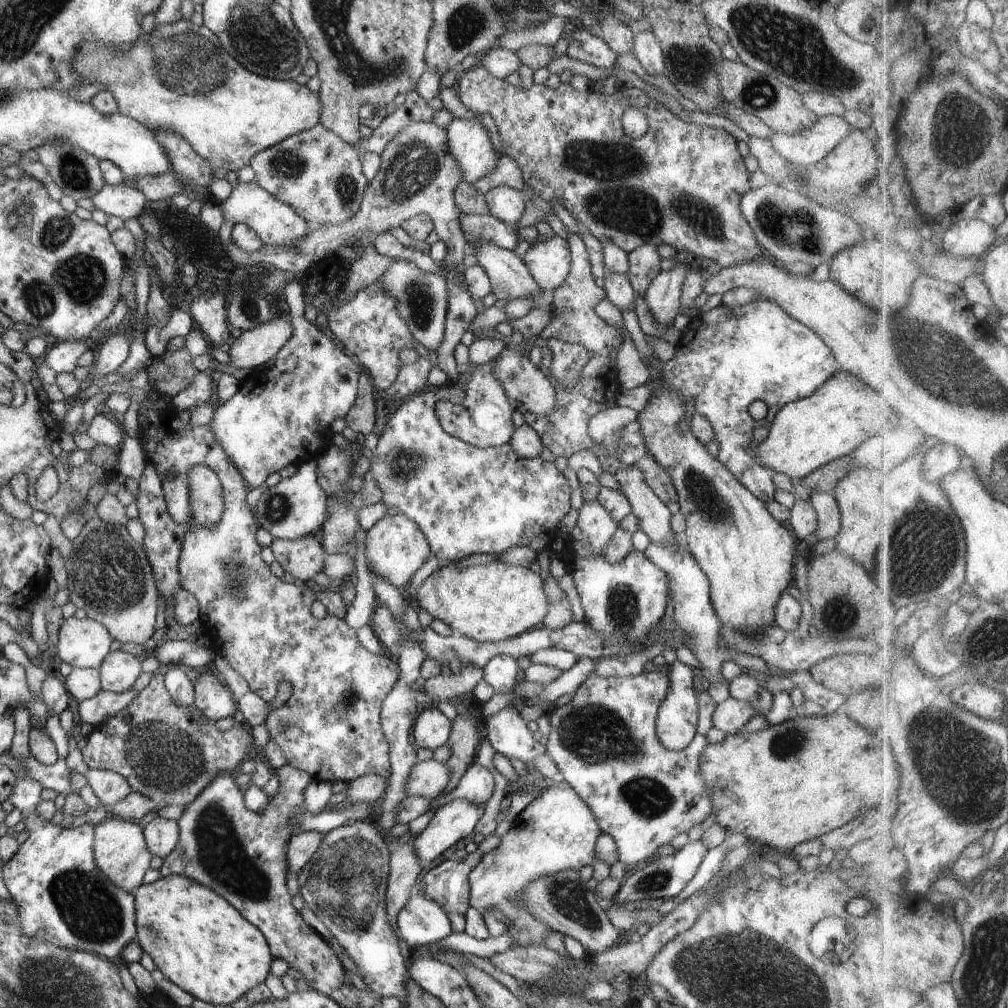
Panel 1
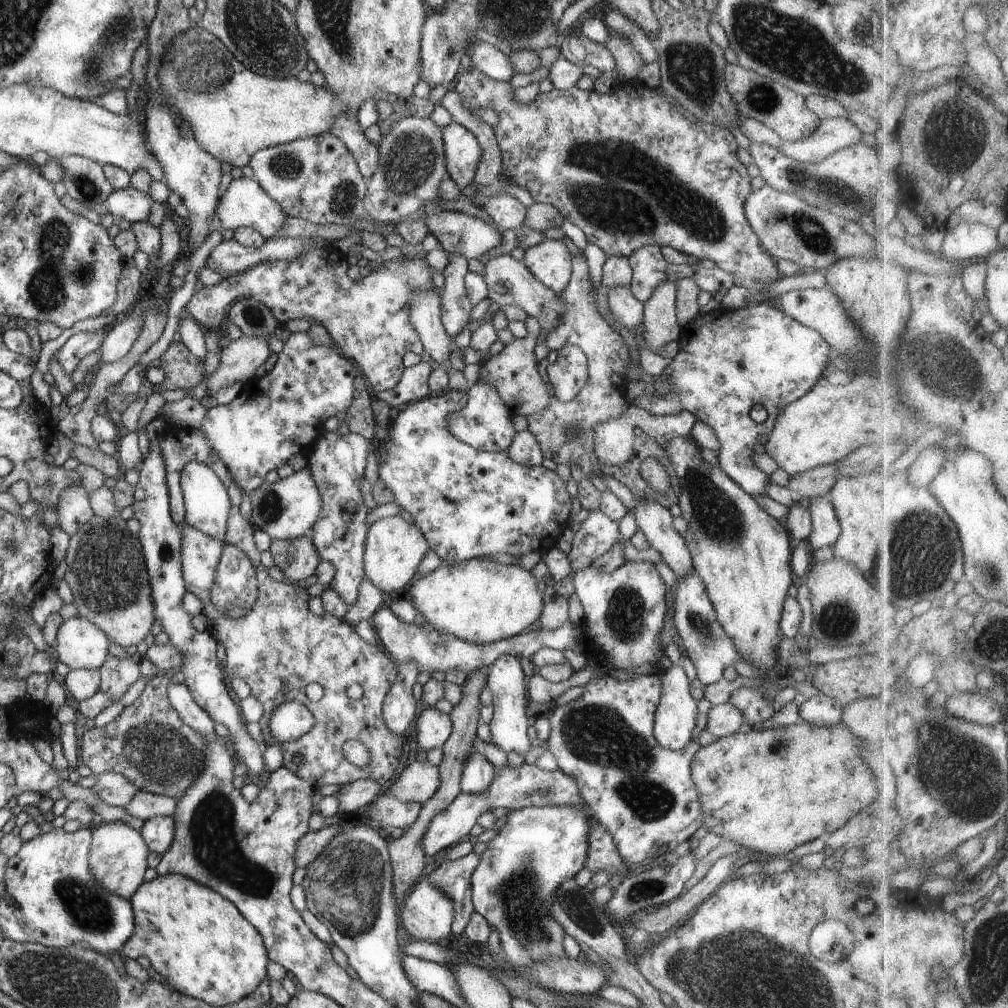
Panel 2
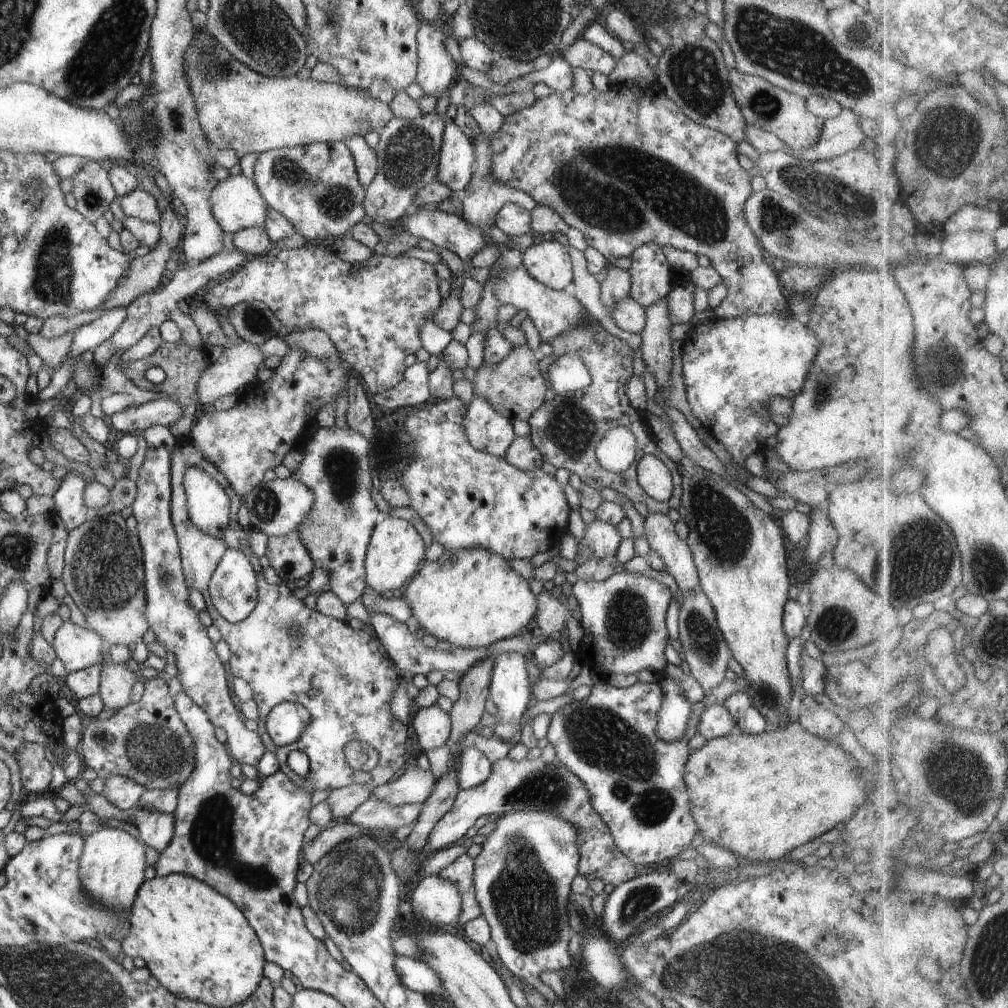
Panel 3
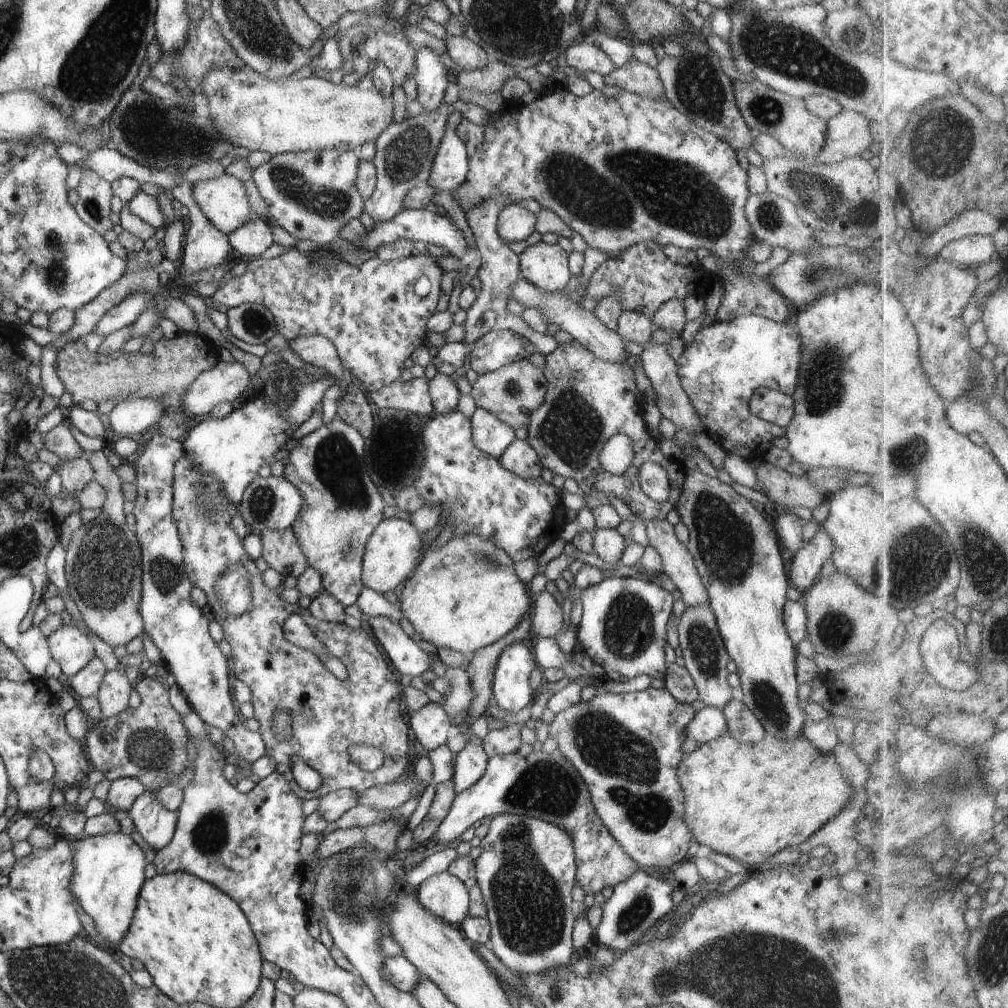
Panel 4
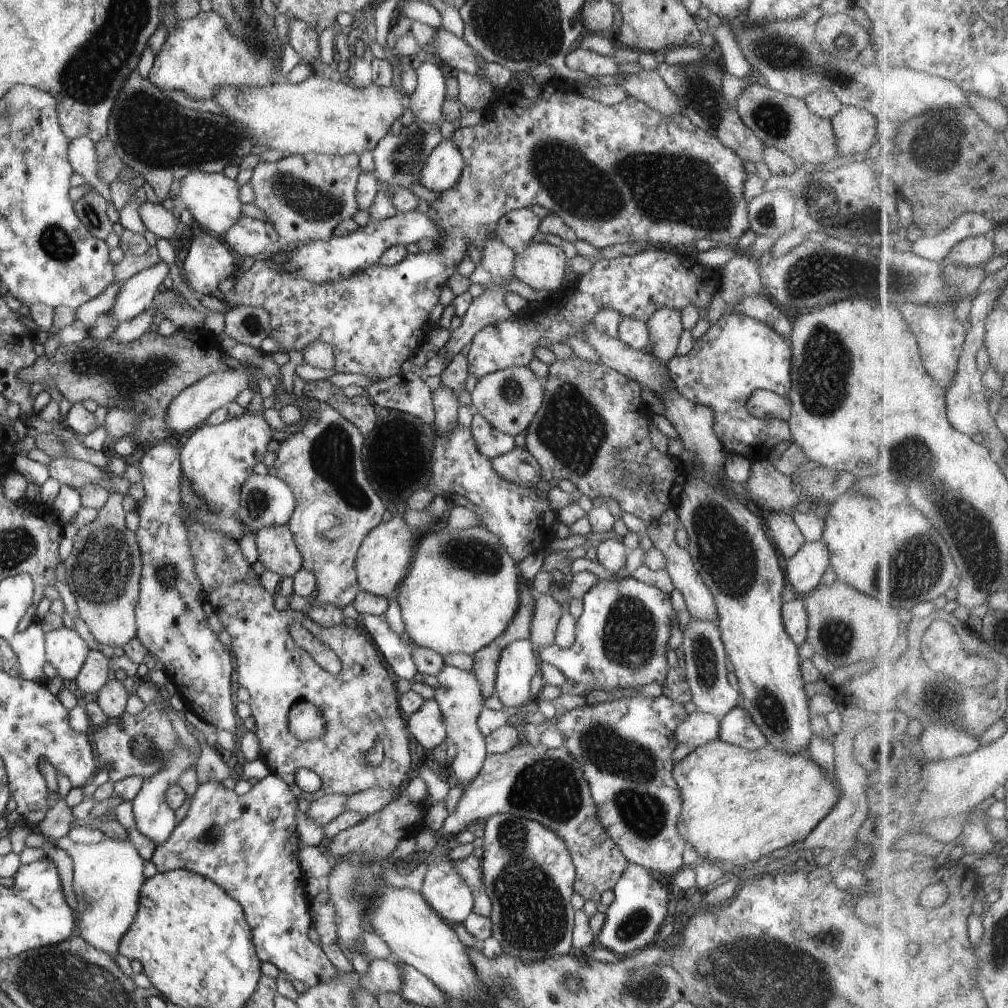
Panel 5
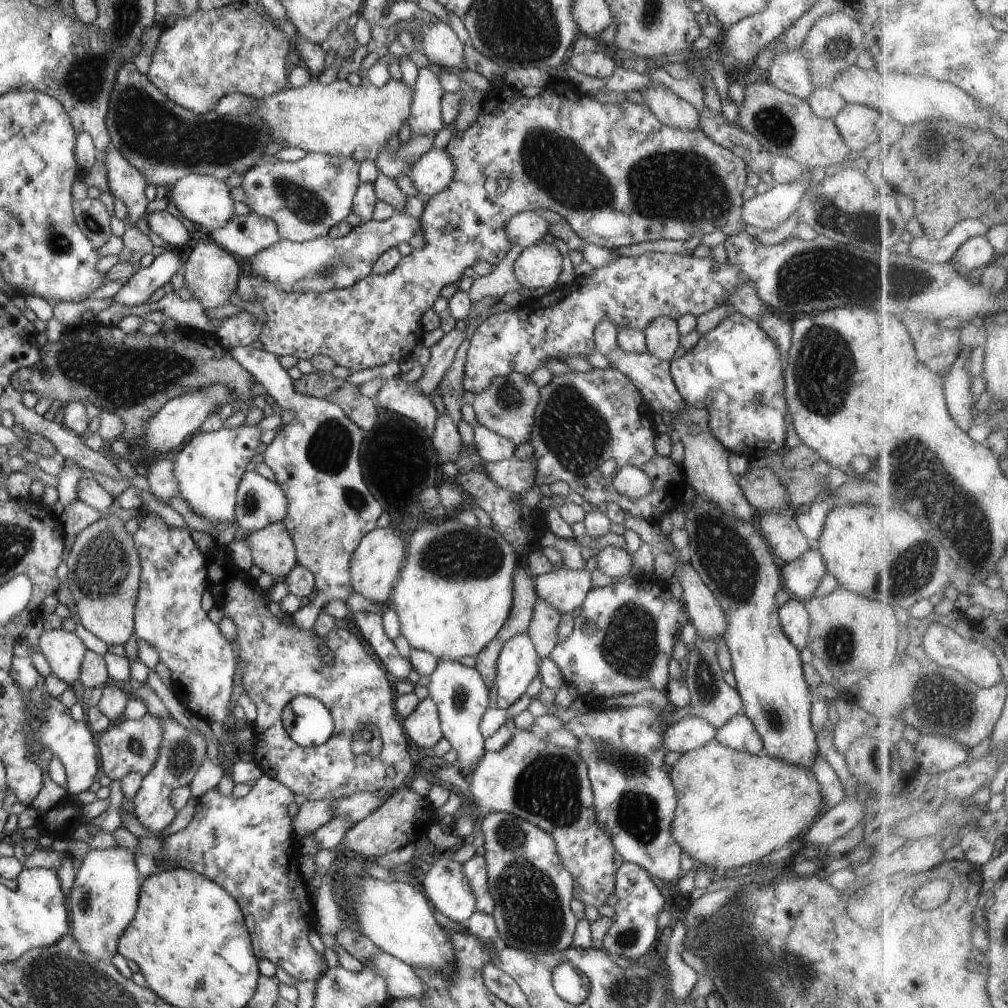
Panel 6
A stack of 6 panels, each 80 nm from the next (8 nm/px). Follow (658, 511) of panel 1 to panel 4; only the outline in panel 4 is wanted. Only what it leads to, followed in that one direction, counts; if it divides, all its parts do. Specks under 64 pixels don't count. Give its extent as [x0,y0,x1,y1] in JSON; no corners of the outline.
[644,519,709,607]

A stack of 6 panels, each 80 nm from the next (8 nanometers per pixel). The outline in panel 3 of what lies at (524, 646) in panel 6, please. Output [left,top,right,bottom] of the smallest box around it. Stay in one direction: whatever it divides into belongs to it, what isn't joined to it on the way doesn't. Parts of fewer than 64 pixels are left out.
[489,652,534,742]

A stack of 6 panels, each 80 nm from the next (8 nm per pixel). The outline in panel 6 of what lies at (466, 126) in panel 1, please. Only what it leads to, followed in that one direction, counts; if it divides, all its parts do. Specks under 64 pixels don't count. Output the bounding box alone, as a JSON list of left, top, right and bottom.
[407,149,455,200]

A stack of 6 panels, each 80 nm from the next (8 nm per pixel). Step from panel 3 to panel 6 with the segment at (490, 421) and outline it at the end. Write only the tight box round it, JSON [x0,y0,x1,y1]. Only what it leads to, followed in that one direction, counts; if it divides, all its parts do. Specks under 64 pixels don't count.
[473,424,517,463]

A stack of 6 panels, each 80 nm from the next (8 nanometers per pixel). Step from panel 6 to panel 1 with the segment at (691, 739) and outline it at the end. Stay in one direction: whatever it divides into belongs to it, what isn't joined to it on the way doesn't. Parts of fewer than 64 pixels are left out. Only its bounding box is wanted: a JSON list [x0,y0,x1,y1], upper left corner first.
[711,697,757,735]

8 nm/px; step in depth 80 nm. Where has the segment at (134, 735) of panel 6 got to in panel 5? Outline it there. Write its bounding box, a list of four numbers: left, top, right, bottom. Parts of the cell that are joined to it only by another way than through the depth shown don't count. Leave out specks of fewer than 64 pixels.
[91,678,176,782]

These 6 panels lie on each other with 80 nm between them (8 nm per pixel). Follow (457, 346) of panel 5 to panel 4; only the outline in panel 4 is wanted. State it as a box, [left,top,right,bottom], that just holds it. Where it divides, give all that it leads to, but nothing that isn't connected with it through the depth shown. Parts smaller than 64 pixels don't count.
[461,195,559,356]

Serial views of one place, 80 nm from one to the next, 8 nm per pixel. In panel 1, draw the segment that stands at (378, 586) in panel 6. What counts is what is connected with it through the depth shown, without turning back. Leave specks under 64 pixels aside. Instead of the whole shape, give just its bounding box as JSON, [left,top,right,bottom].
[365,514,431,590]

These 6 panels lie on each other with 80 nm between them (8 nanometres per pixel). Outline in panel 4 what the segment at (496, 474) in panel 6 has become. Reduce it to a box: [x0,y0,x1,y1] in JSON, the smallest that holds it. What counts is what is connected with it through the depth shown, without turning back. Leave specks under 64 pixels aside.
[497,439,543,479]

